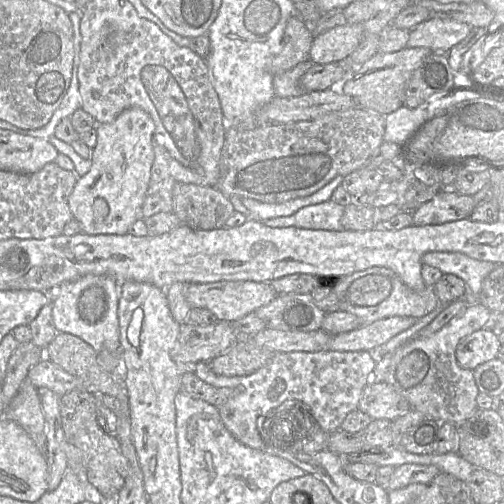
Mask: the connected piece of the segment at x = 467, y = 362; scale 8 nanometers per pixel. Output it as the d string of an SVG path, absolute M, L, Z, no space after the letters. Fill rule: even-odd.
M485 327L459 341L456 360L462 368L473 371L479 365L495 359L500 346L498 331Z

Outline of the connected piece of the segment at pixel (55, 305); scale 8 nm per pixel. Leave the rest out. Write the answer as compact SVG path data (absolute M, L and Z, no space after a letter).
M88 274L76 280L64 282L61 285L59 285L57 289L51 289L49 292L46 292L46 293L49 293L51 295L52 317L53 317L55 328L57 329L58 332L69 333L81 338L82 340L87 342L89 345L91 345L97 354L101 353L102 351L107 351L109 353L114 353L114 354L120 353L121 345L120 345L120 332L119 332L119 319L118 319L120 285L119 285L119 282L115 278L111 276L107 276L107 275Z

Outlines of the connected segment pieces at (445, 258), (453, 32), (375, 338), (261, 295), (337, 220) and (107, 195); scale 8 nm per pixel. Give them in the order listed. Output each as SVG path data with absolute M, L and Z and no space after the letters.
M427 252L422 256L422 263L438 268L443 274L453 274L464 280L472 299L477 299L482 281L497 266L460 252Z
M430 18L413 29L410 30L409 39L407 42L408 48L428 48L433 53L447 53L453 46L461 42L471 31L472 28L479 28L479 27L470 27L469 25L457 21L452 20L443 20L439 18Z
M394 316L332 336L328 350L374 352L391 338L413 326L419 318Z
M218 281L189 284L186 289L186 300L192 308L205 308L215 314L219 321L227 322L233 322L250 313L255 313L278 295L270 283L254 281Z
M331 200L301 208L290 216L263 220L269 227L298 227L313 230L344 230L342 217L346 207Z
M131 107L110 123L97 127L97 144L92 149L89 172L78 180L68 198L73 219L79 222L81 233L89 235L125 235L141 216L147 191L151 185L151 170L155 159L153 135L155 124L140 107Z

